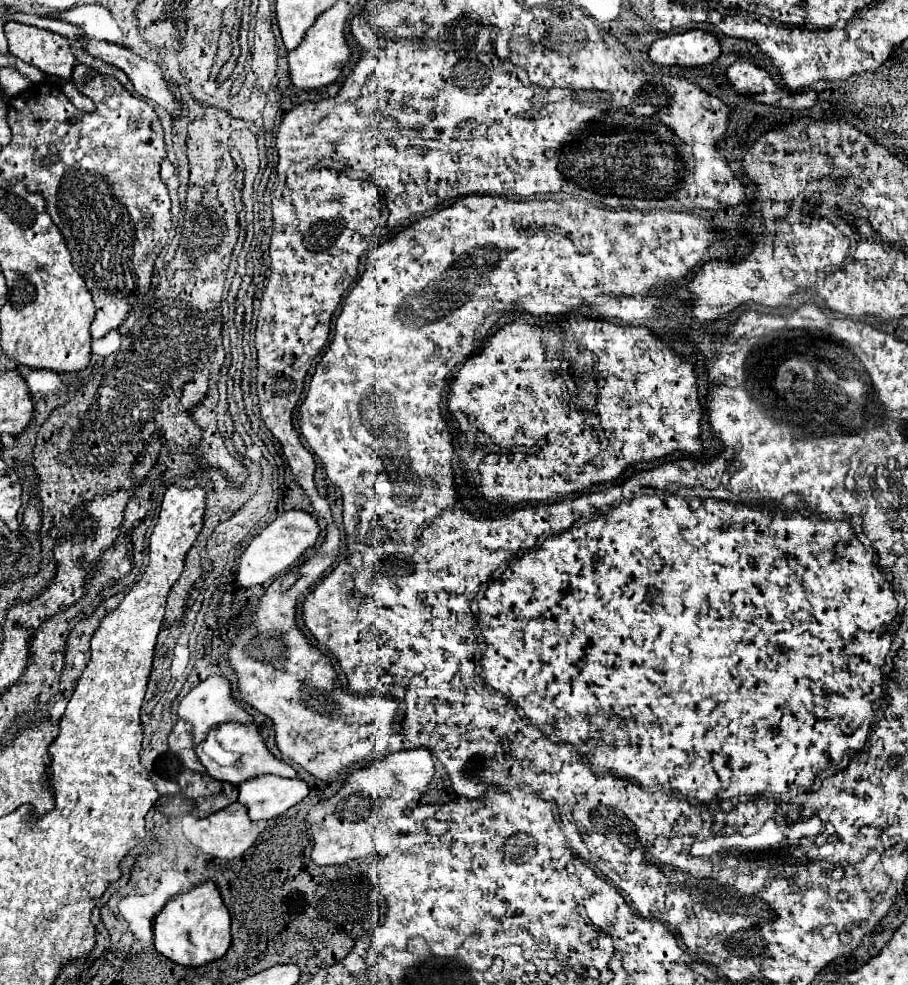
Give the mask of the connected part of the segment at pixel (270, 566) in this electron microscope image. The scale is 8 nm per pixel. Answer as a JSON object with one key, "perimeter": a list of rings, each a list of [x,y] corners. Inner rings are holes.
{"perimeter":[[[291,509],[279,515],[273,523],[269,523],[245,549],[245,553],[239,559],[239,583],[243,587],[253,587],[253,585],[263,585],[267,581],[273,581],[279,573],[283,573],[289,565],[293,565],[301,555],[311,549],[317,543],[319,537],[319,525],[313,515],[301,509]]]}

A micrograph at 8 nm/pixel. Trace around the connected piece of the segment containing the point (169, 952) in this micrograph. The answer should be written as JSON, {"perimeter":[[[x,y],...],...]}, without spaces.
{"perimeter":[[[203,881],[191,887],[191,891],[173,895],[167,901],[167,905],[161,909],[161,913],[155,919],[153,943],[161,955],[173,959],[175,963],[199,967],[225,955],[225,951],[231,945],[229,927],[231,927],[231,917],[221,901],[217,885],[213,881]]]}

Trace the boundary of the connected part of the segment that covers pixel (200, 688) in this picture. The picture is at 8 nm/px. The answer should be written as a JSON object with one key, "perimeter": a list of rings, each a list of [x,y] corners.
{"perimeter":[[[213,675],[209,679],[205,679],[201,685],[197,685],[193,691],[189,691],[189,695],[181,701],[179,705],[179,717],[185,719],[187,723],[193,725],[193,741],[201,743],[207,733],[211,731],[211,727],[219,725],[219,723],[227,723],[227,721],[239,721],[239,723],[249,723],[253,721],[253,715],[249,715],[233,697],[233,689],[231,689],[231,681],[223,675]]]}

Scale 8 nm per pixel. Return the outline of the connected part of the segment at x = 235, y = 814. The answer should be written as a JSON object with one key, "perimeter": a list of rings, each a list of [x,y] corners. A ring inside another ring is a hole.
{"perimeter":[[[239,801],[231,803],[229,807],[205,817],[205,819],[195,817],[195,815],[185,815],[185,817],[181,817],[181,823],[183,823],[185,837],[195,847],[199,847],[203,853],[219,857],[219,859],[235,859],[237,855],[243,855],[257,841],[259,833],[267,827],[267,821],[257,821],[257,823],[251,821],[247,817],[247,807],[241,805]]]}

